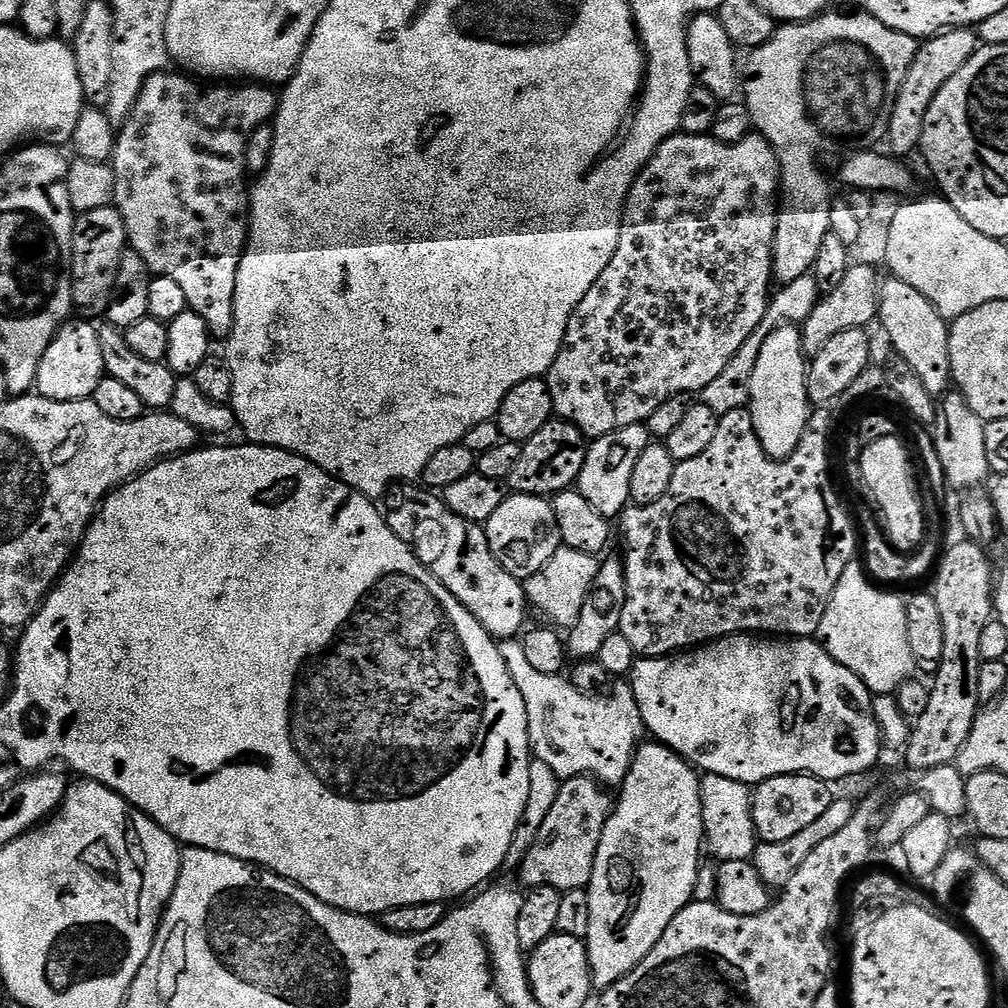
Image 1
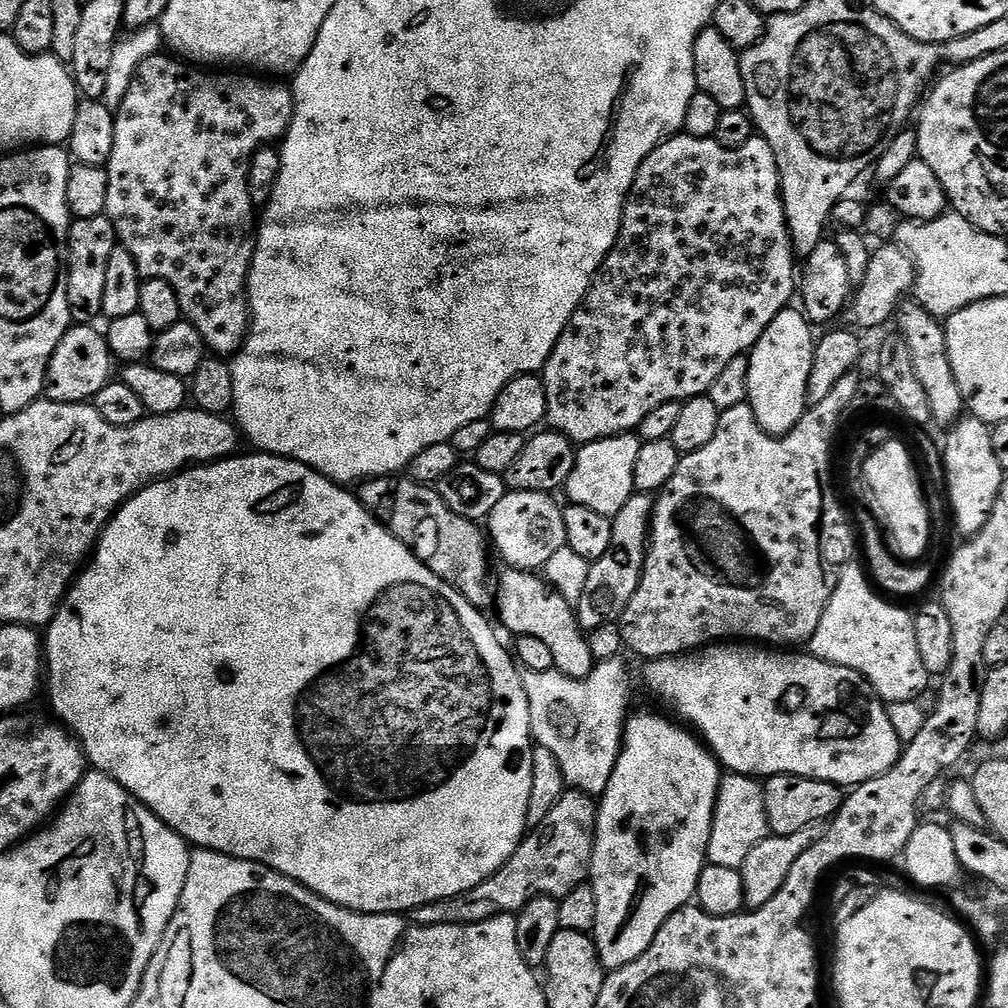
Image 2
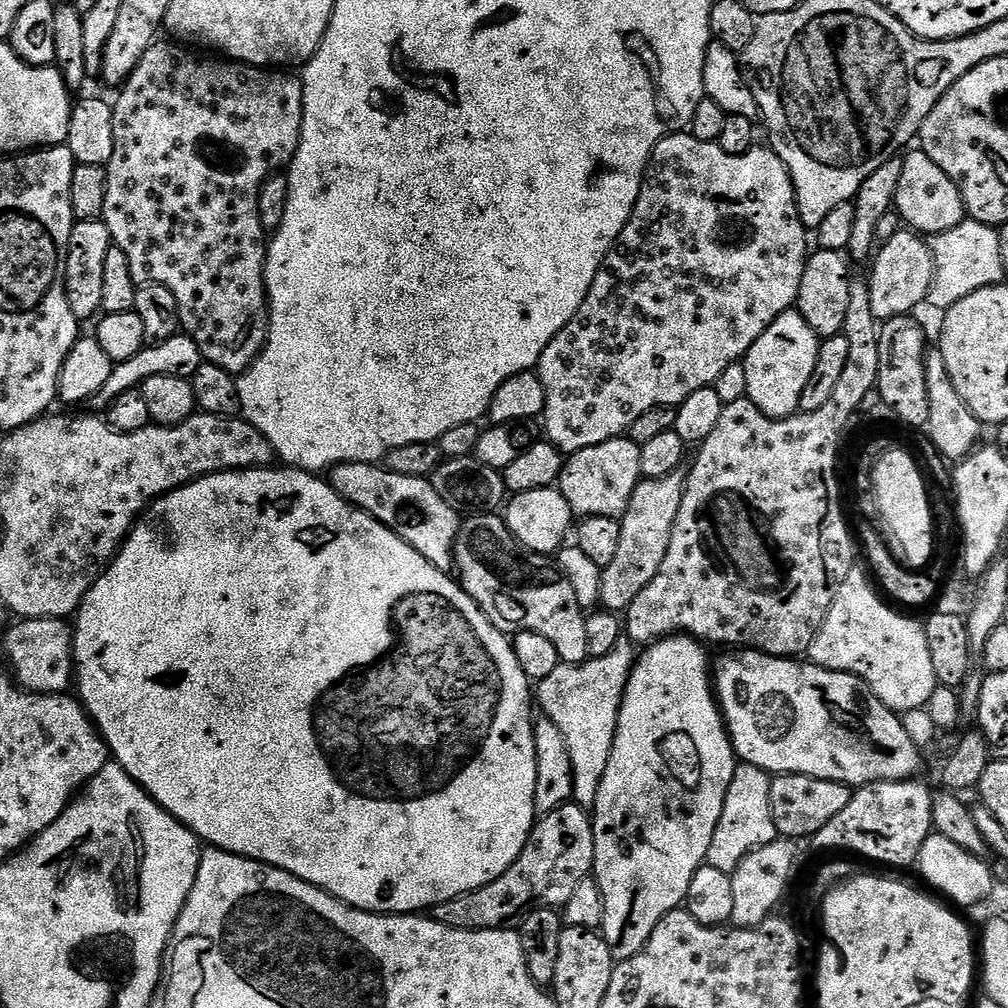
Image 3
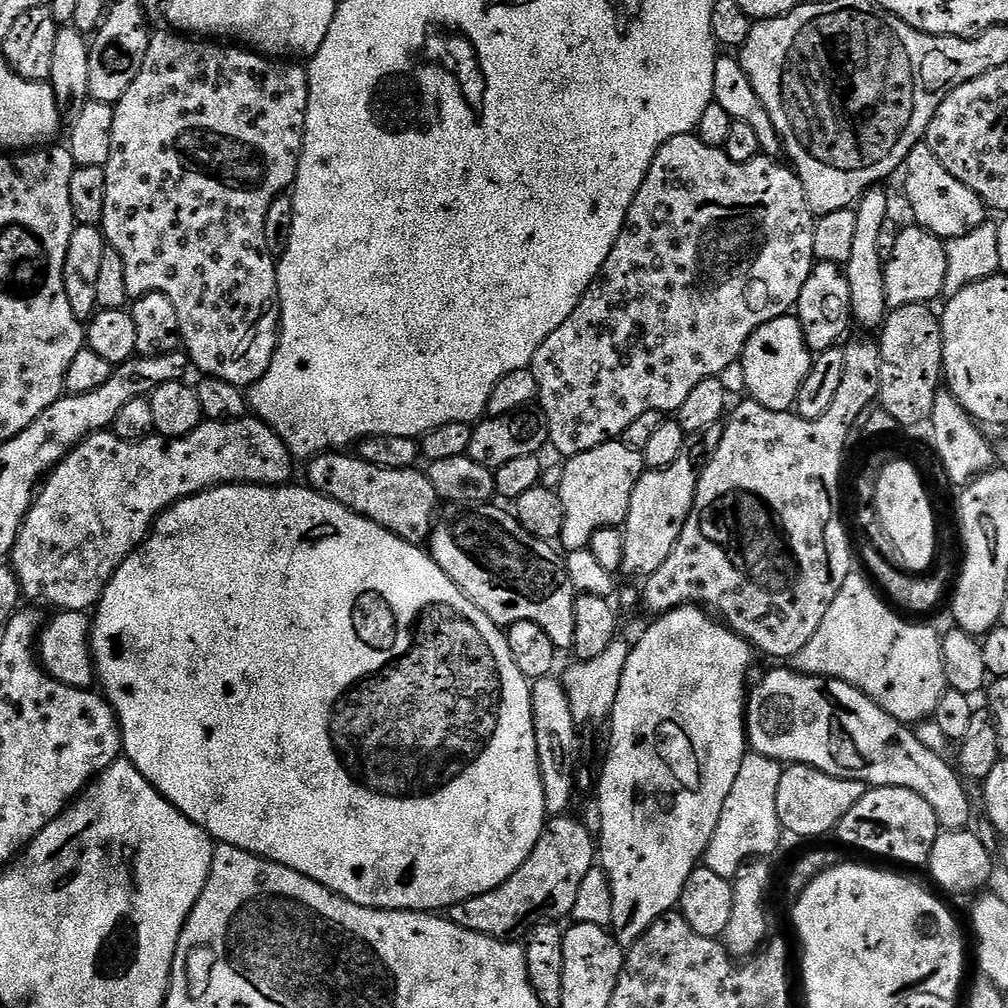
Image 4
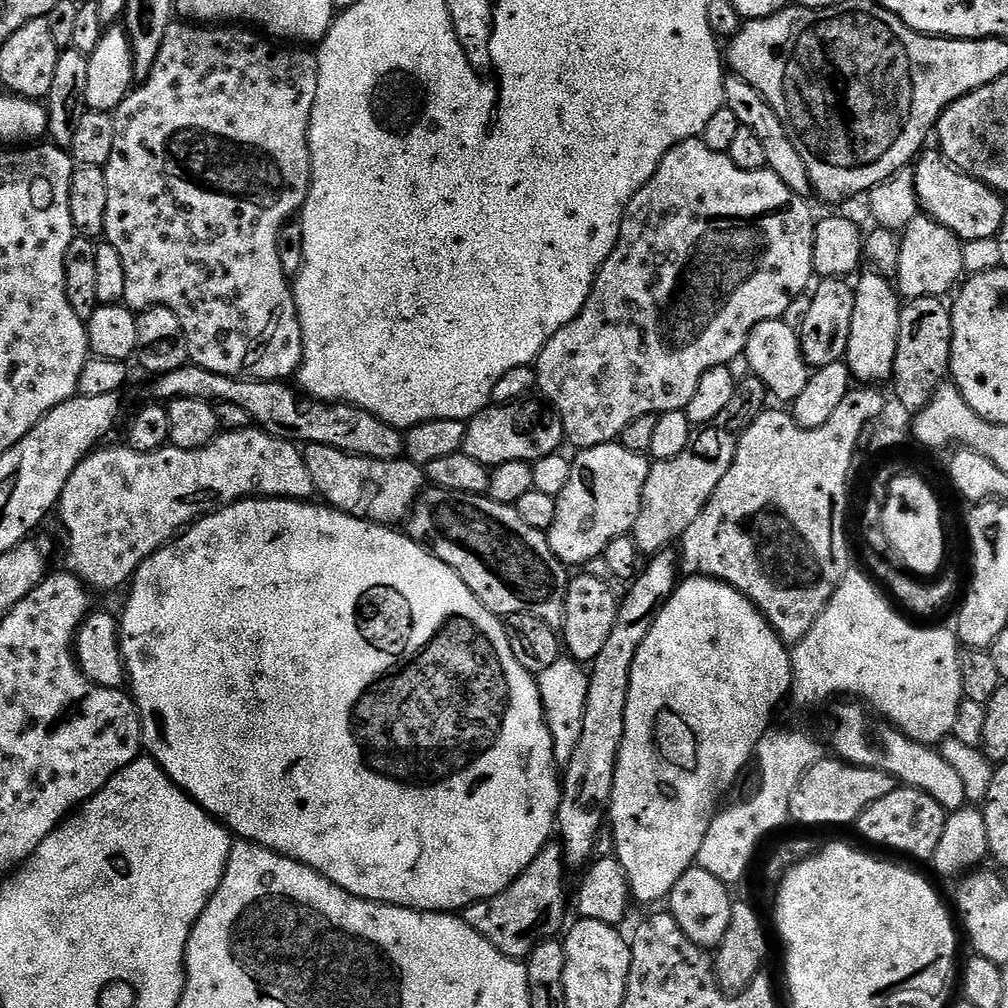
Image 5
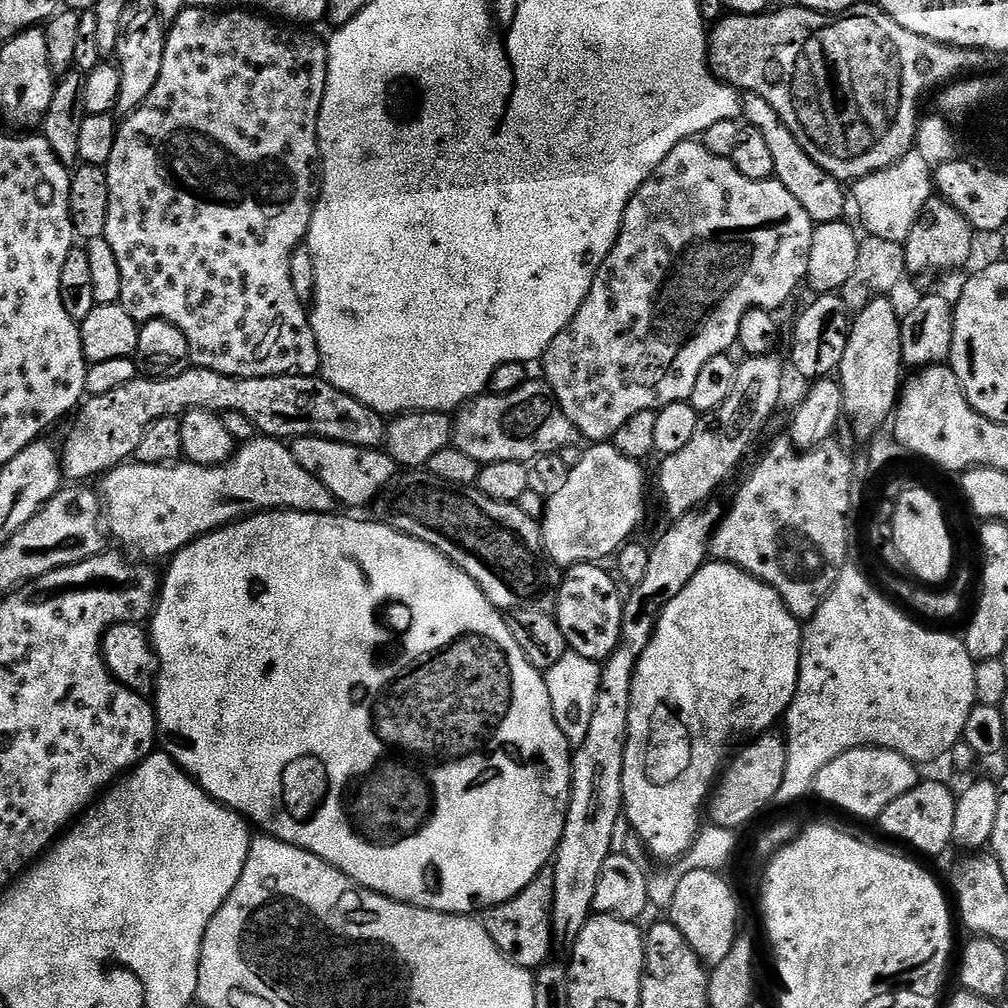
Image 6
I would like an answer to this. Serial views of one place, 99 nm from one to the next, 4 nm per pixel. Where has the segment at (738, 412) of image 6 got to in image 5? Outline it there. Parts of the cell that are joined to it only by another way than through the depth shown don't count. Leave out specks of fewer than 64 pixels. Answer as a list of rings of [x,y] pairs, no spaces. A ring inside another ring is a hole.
[[[748,375],[745,380],[737,383],[734,398],[730,398],[727,406],[718,413],[718,418],[714,418],[709,424],[693,427],[690,442],[686,442],[686,450],[682,450],[678,458],[658,460],[649,467],[646,486],[642,490],[642,506],[638,510],[638,518],[630,533],[641,554],[655,554],[671,549],[684,537],[686,530],[690,530],[690,522],[694,522],[694,518],[702,514],[718,482],[722,482],[726,470],[730,470],[741,434],[750,426],[750,422],[754,422],[754,418],[758,418],[760,412],[765,411],[767,404],[764,403],[767,400],[770,400],[770,393],[766,385],[757,376]]]

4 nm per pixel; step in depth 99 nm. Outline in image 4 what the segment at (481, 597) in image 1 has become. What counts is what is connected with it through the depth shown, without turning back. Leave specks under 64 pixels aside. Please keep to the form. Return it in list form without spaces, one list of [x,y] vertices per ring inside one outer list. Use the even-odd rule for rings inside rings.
[[[329,450],[313,456],[307,461],[308,480],[307,487],[316,492],[321,492],[334,502],[346,506],[350,511],[356,512],[359,516],[365,516],[368,520],[373,520],[378,526],[390,530],[396,536],[408,540],[411,544],[420,546],[432,535],[432,525],[438,516],[438,497],[434,486],[430,486],[427,475],[416,468],[403,468],[402,470],[386,470],[382,466],[374,466],[370,462],[361,460],[359,455],[352,454],[344,450]]]

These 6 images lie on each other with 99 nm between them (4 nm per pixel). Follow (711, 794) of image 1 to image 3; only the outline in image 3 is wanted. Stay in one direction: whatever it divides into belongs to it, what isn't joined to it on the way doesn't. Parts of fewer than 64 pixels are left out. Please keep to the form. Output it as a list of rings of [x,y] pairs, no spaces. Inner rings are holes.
[[[737,763],[730,790],[726,790],[726,802],[722,806],[722,818],[714,830],[714,842],[710,842],[707,863],[714,870],[734,873],[738,862],[755,848],[766,846],[778,838],[774,818],[770,814],[770,786],[772,776],[753,764]]]

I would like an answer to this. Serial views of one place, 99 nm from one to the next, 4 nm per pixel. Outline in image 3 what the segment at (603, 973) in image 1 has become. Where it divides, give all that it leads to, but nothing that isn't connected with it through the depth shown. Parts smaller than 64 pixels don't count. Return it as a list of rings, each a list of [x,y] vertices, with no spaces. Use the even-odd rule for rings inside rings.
[[[677,634],[665,636],[654,644],[649,644],[639,653],[632,673],[629,674],[628,685],[621,698],[620,713],[617,716],[617,730],[614,734],[613,750],[602,775],[601,788],[597,792],[594,811],[591,813],[592,829],[594,830],[594,862],[592,870],[598,886],[602,890],[602,902],[606,902],[606,914],[602,935],[610,946],[613,961],[628,960],[642,950],[642,946],[654,934],[654,926],[662,922],[666,914],[681,907],[688,899],[690,882],[694,882],[694,874],[708,858],[710,842],[714,842],[714,830],[722,818],[722,806],[726,802],[726,790],[730,790],[730,782],[734,778],[734,770],[738,763],[736,751],[732,748],[732,740],[724,726],[724,713],[721,712],[714,691],[714,672],[708,669],[708,652],[701,641],[687,635]]]

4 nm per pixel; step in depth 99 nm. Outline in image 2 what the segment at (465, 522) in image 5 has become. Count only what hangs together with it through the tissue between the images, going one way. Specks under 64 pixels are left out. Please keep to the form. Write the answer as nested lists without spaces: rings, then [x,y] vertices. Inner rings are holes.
[[[501,567],[501,572],[494,584],[494,608],[500,611],[500,620],[512,631],[513,637],[529,636],[530,638],[542,638],[546,646],[554,654],[555,669],[572,679],[586,678],[593,667],[598,663],[590,654],[585,633],[576,619],[576,608],[562,594],[556,592],[555,588],[544,579],[543,575],[536,572],[520,572],[516,568]]]

